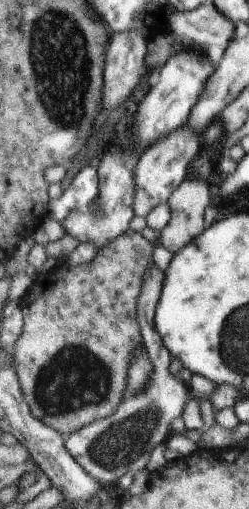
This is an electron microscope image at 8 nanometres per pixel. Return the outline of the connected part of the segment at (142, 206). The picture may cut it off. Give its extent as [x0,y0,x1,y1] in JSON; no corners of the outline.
[135,126,202,218]

